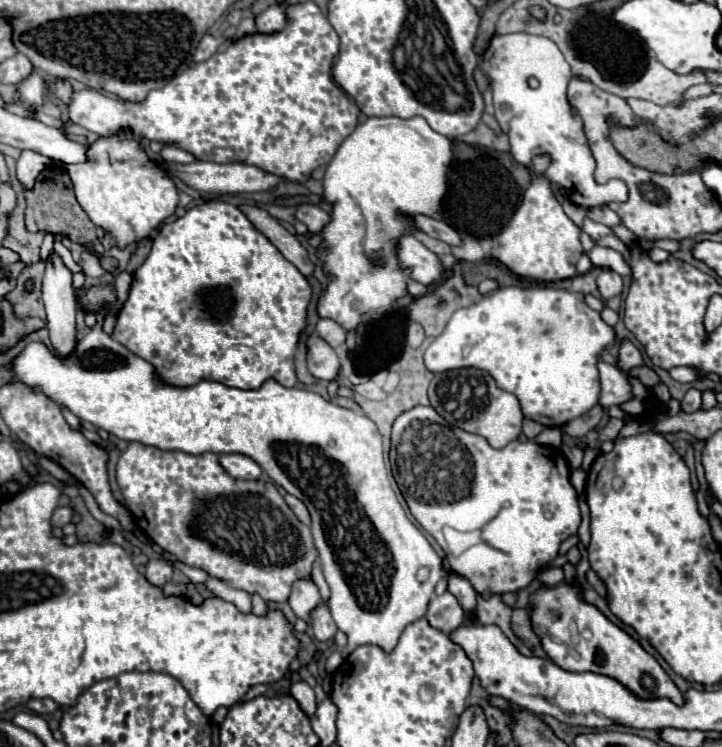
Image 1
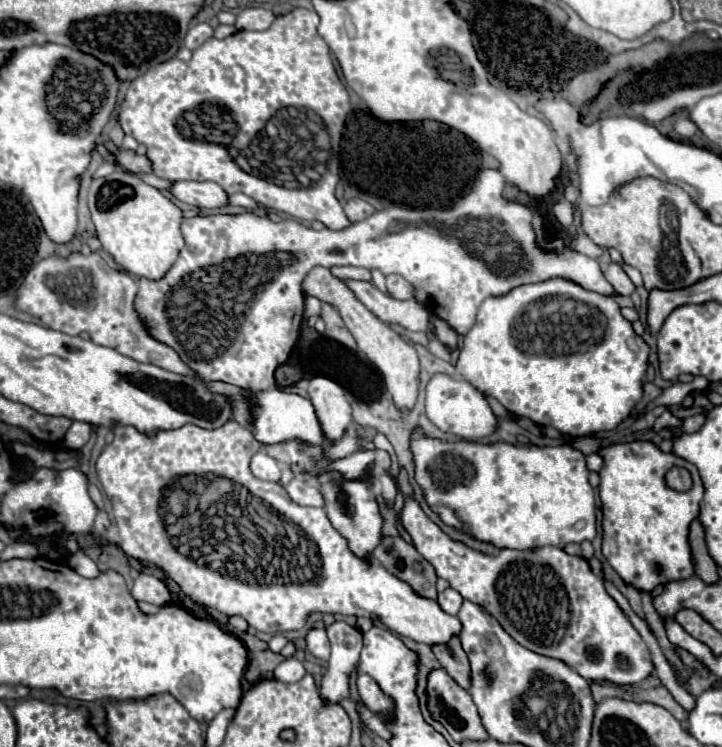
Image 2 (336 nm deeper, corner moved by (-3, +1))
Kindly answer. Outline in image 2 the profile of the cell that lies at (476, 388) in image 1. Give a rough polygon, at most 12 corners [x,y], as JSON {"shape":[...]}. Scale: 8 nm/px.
{"shape":[[434,375],[426,415],[444,433],[480,439],[496,429],[468,381]]}

